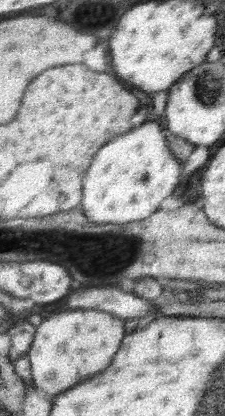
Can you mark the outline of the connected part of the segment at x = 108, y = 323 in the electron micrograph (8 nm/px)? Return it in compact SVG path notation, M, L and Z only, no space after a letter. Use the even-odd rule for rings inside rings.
M73 309L43 318L40 324L26 353L30 360L32 382L51 399L74 384L105 371L125 339L123 319L99 310Z

